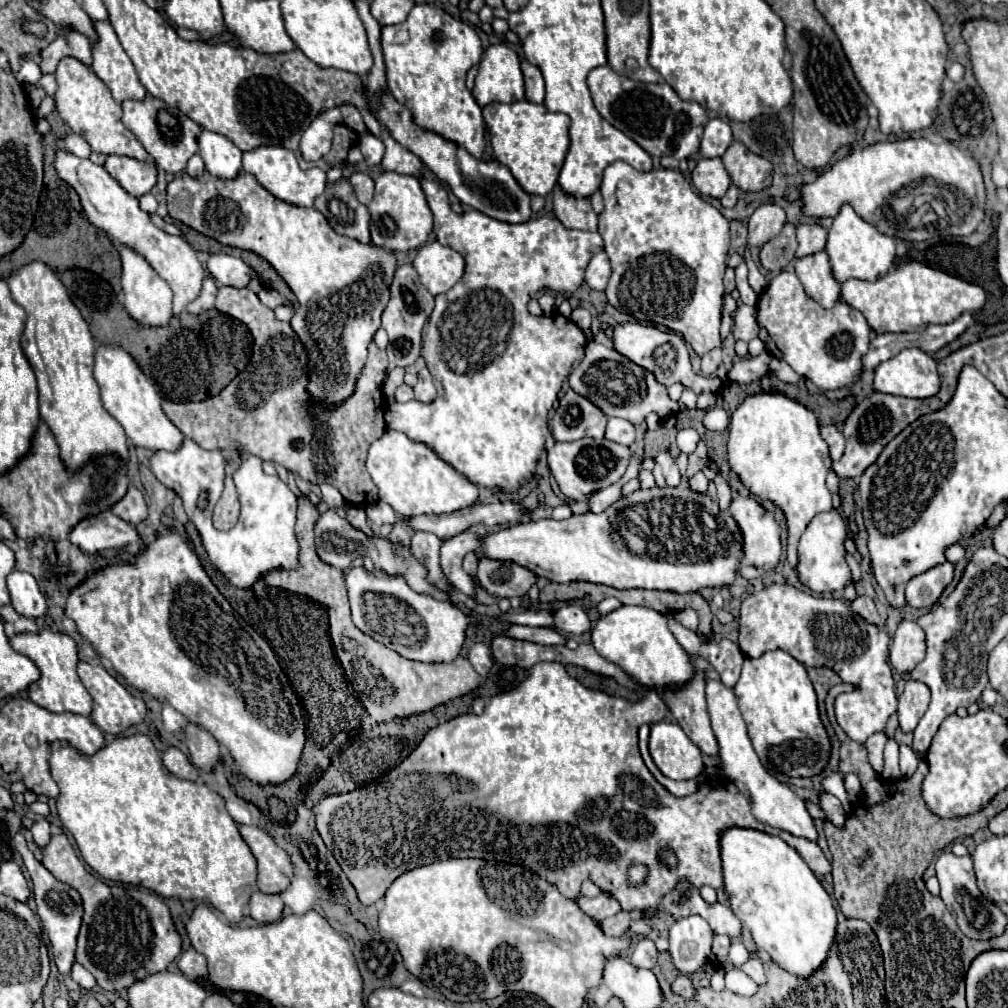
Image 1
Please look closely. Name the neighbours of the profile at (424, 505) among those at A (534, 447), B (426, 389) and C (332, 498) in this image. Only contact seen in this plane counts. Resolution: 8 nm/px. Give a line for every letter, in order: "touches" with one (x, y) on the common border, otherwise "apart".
A: touches (436, 453)
B: apart
C: apart

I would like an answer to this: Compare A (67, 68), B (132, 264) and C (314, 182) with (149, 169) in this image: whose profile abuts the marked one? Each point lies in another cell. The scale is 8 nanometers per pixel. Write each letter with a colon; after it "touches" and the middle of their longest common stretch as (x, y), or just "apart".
A: touches (128, 156)
B: apart
C: apart

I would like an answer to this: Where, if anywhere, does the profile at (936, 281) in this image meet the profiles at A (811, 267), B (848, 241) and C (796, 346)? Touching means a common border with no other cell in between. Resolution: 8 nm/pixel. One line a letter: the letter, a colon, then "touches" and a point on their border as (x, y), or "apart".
A: touches (839, 292)
B: touches (869, 280)
C: touches (859, 312)

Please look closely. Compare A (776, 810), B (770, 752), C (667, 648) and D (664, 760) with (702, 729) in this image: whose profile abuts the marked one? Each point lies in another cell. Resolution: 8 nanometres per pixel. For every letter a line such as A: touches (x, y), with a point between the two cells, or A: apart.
A: touches (709, 717)
B: apart
C: touches (673, 685)
D: touches (687, 735)

